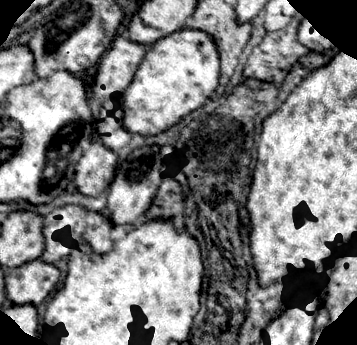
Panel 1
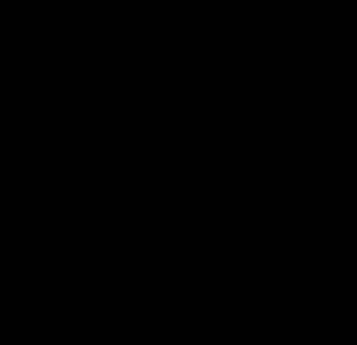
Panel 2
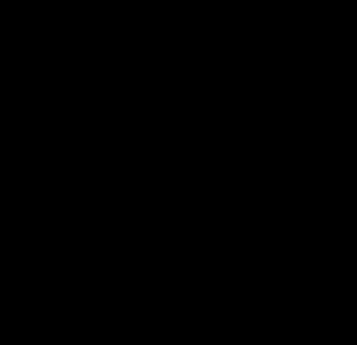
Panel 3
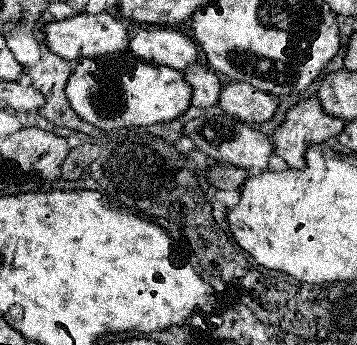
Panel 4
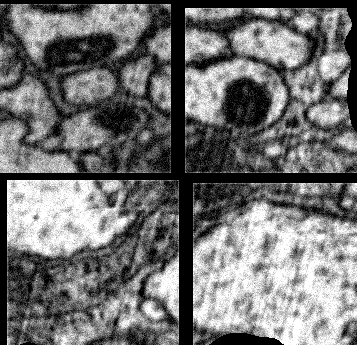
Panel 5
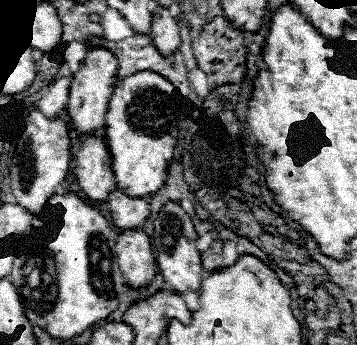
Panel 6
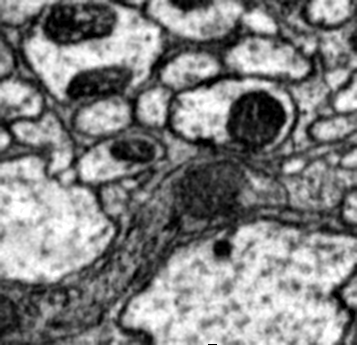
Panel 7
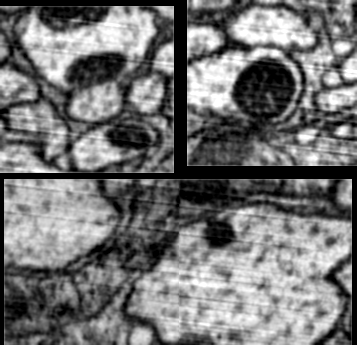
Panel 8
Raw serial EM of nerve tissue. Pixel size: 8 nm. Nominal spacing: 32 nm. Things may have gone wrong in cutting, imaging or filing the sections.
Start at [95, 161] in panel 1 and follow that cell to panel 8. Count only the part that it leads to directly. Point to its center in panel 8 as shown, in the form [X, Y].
[105, 102]

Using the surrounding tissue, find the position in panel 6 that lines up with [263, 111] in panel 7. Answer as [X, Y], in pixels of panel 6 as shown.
[143, 105]

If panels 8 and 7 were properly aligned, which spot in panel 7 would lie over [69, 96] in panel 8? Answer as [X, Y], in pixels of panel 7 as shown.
[71, 112]

